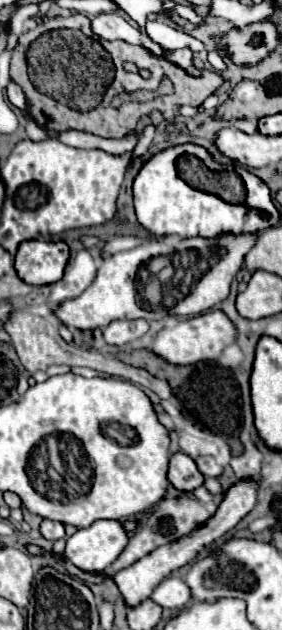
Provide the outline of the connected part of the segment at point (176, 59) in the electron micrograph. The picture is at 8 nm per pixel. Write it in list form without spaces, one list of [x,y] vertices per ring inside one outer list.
[[[181,48],[181,50],[173,50],[171,54],[165,56],[167,60],[171,60],[173,64],[179,64],[179,66],[189,66],[191,62],[191,48]]]

